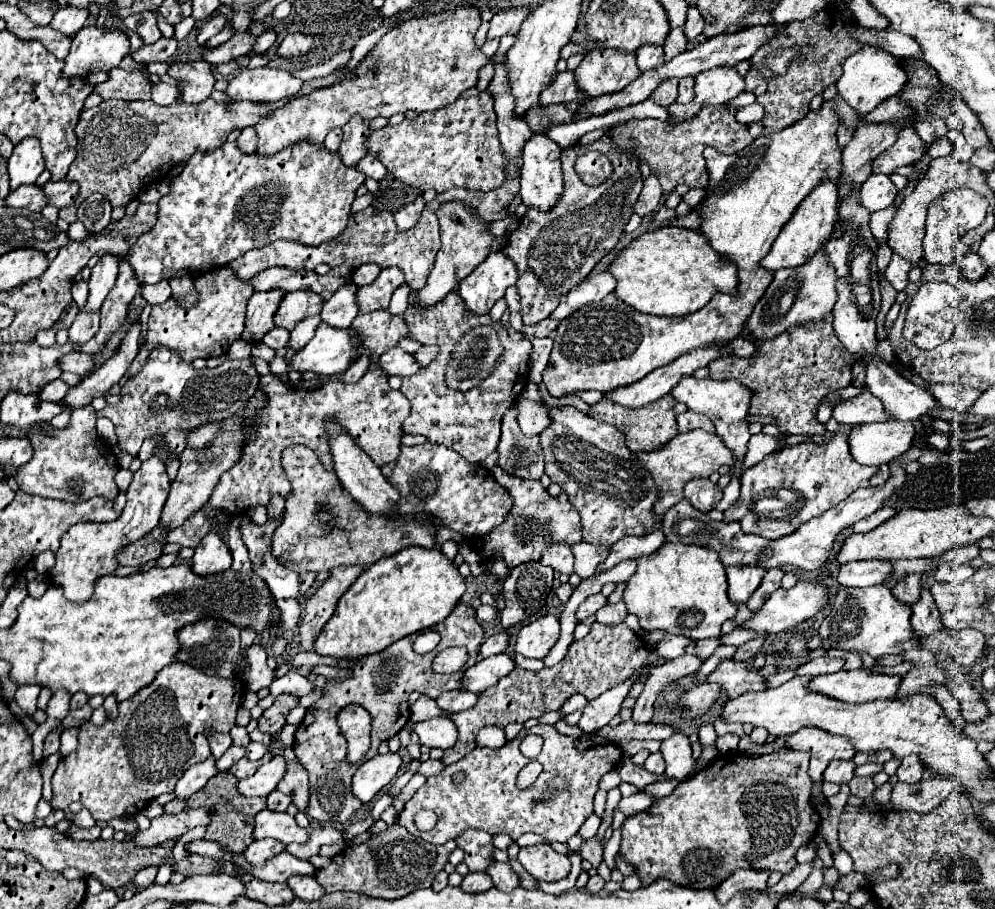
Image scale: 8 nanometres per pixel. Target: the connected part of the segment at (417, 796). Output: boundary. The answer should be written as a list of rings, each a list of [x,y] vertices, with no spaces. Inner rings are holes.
[[[534,725],[532,729],[522,729],[514,741],[508,741],[502,749],[494,751],[488,747],[476,747],[464,759],[444,767],[440,775],[428,777],[428,781],[414,793],[414,797],[404,805],[398,815],[398,823],[406,827],[412,835],[442,845],[448,839],[456,839],[464,829],[482,829],[490,835],[506,833],[514,841],[522,833],[538,833],[544,841],[562,841],[566,843],[574,833],[578,833],[584,819],[592,813],[592,801],[598,791],[598,781],[604,773],[612,771],[620,761],[622,751],[618,745],[594,745],[586,751],[574,749],[574,739],[560,735],[552,725]],[[530,735],[542,735],[544,747],[538,761],[544,765],[544,771],[528,789],[516,789],[518,771],[530,761],[520,753],[520,741]],[[464,771],[466,779],[460,785],[452,783],[452,773]],[[422,809],[432,809],[438,815],[438,823],[430,831],[420,831],[414,825],[414,815]]]

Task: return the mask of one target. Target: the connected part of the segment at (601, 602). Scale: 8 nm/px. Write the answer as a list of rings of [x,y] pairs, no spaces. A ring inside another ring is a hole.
[[[598,593],[598,595],[590,595],[580,607],[578,607],[578,611],[576,611],[576,619],[578,621],[584,621],[586,617],[590,617],[590,615],[594,615],[598,609],[602,609],[606,605],[606,597],[602,595],[602,593]]]

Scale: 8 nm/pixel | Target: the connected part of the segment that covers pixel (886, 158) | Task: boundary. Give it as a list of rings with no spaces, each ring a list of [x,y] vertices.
[[[906,127],[904,131],[900,131],[898,141],[874,159],[872,173],[890,175],[896,171],[896,167],[914,165],[924,155],[926,155],[926,143],[916,135],[916,131],[912,127]]]

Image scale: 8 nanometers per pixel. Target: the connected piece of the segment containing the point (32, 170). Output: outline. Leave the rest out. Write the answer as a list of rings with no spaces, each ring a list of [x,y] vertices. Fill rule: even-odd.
[[[28,137],[14,147],[12,157],[8,159],[10,189],[16,189],[24,183],[36,183],[38,175],[44,171],[44,157],[40,151],[40,141]]]

